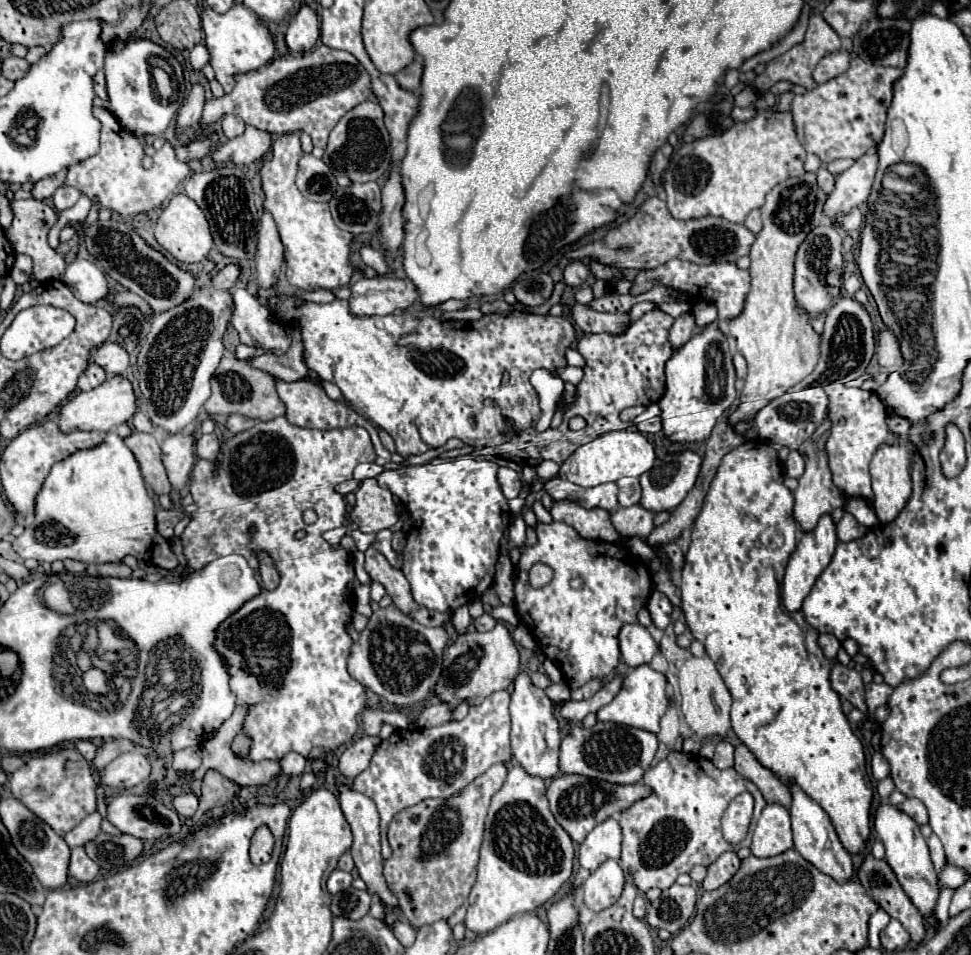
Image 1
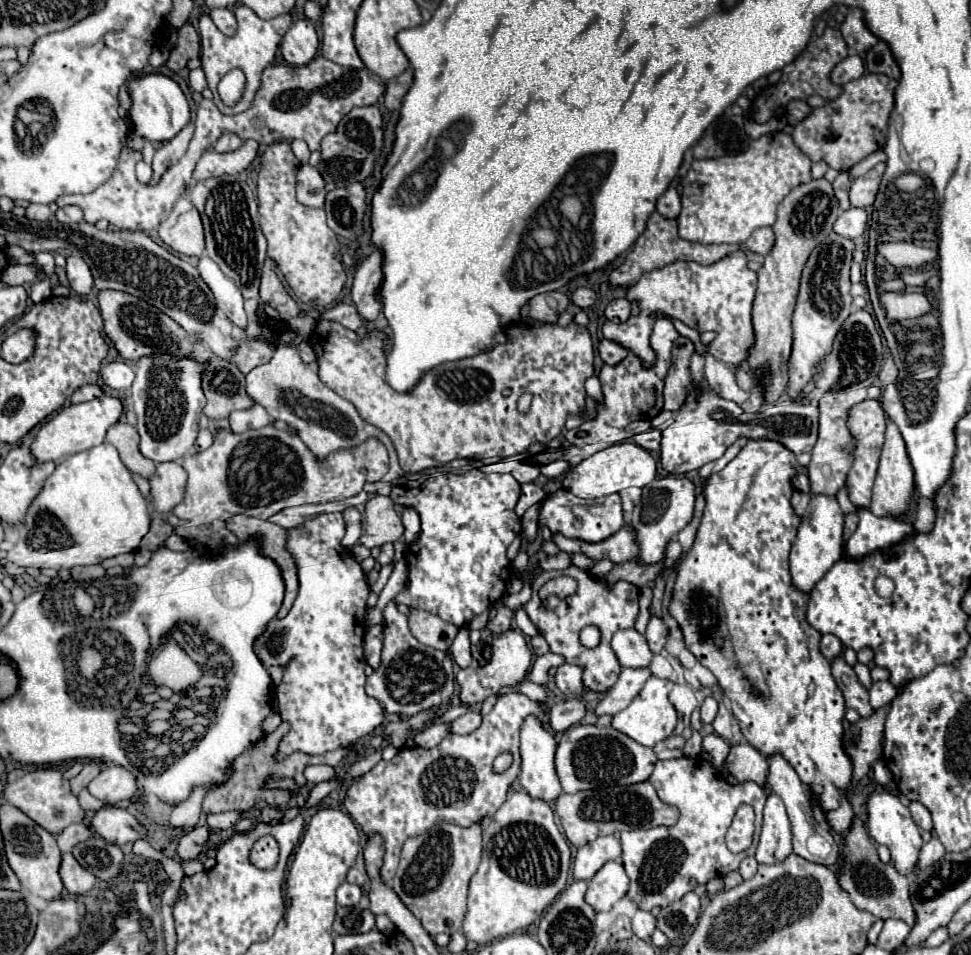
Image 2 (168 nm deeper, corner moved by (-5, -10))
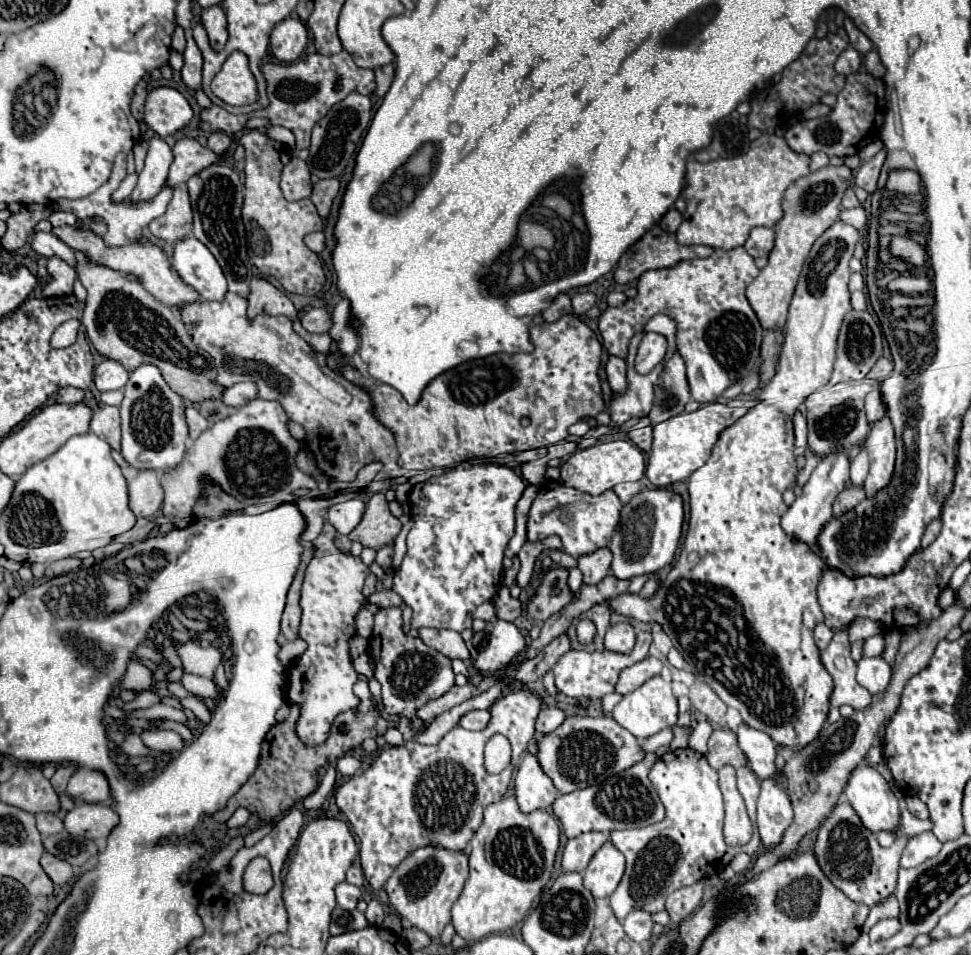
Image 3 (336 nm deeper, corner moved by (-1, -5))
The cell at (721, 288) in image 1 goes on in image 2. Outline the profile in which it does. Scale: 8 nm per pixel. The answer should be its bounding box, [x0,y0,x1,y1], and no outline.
[603,249,757,369]

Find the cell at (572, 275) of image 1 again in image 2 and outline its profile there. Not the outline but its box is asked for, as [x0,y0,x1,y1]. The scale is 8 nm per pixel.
[571,287,595,309]

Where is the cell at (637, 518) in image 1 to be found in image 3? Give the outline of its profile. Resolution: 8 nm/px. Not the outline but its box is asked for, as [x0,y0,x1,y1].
[579,546,613,584]

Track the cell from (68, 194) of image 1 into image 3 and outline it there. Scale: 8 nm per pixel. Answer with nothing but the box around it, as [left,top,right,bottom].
[49,210,77,226]

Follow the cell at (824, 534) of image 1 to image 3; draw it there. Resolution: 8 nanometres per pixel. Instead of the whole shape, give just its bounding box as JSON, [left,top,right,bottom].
[781,452,849,552]

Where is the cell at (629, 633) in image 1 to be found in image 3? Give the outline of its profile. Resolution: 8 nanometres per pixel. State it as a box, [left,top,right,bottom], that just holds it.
[605,622,637,654]

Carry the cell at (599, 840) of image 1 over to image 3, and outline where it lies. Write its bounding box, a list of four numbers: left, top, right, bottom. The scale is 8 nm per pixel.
[563,832,607,872]

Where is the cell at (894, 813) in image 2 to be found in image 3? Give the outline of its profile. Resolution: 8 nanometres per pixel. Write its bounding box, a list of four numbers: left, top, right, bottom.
[845,766,899,836]

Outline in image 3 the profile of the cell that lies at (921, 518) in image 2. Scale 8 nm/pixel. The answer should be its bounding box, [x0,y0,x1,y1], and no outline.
[921,520,941,548]

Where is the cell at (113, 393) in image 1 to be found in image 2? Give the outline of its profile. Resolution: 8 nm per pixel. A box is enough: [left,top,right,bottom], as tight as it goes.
[29,395,123,463]

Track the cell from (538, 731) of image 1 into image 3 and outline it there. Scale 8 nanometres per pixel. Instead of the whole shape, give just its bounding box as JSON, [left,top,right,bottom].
[515,752,557,812]

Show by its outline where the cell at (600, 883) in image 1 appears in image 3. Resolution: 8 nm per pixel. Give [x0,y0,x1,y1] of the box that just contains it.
[583,842,625,898]

